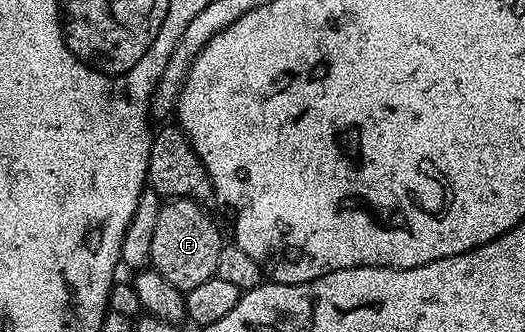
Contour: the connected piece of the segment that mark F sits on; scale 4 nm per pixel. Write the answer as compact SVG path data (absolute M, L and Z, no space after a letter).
M174 198L161 205L158 225L154 227L154 244L150 244L150 266L166 276L174 288L187 292L198 288L202 280L210 280L215 275L222 239L215 220L208 213L205 207L188 198Z

